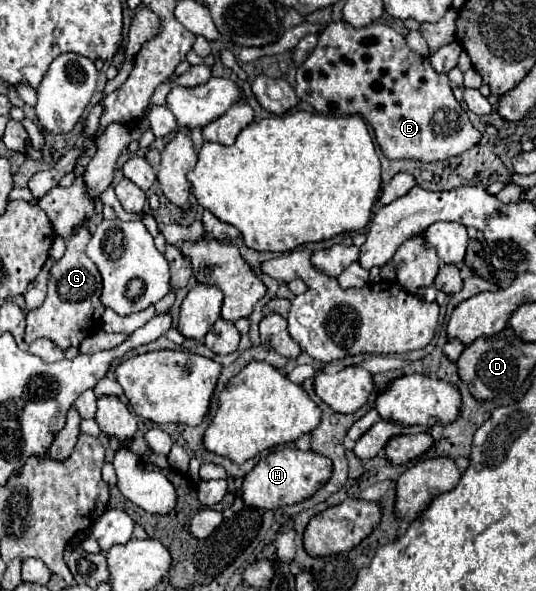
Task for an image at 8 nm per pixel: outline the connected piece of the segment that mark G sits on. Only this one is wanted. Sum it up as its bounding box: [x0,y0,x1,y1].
[25,226,105,350]

